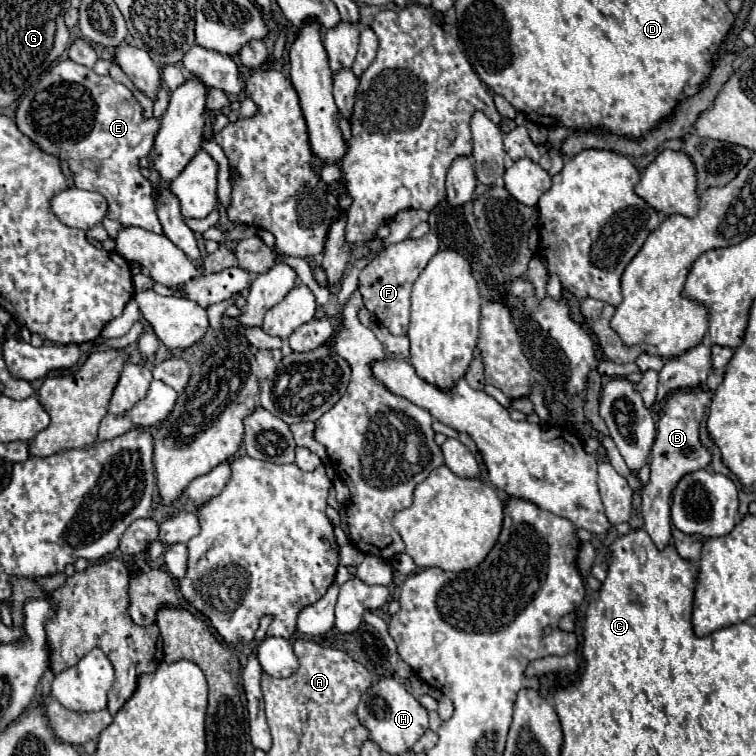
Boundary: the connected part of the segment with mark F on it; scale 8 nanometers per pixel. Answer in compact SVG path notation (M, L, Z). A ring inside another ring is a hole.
M425 234L417 240L403 240L399 244L389 246L383 250L359 276L359 290L363 294L365 308L389 328L395 336L405 336L409 328L409 296L413 282L419 278L419 274L425 270L427 262L439 252L439 240L435 234Z

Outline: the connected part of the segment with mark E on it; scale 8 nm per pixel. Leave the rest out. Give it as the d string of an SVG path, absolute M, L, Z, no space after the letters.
M61 60L45 72L37 86L19 102L15 122L41 150L69 162L75 184L81 190L95 190L107 198L107 216L111 220L163 234L155 214L151 182L139 168L139 158L149 156L153 150L159 122L143 118L141 106L127 86L115 82L111 76L99 76L73 60Z

